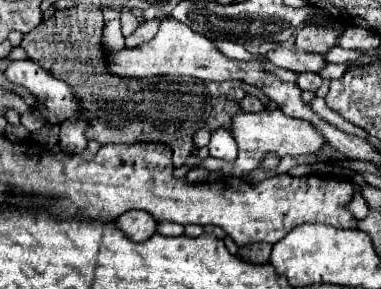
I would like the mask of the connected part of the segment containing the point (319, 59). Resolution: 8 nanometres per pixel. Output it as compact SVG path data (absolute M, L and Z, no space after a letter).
M278 48L266 54L268 60L280 68L292 70L292 72L320 72L328 66L326 58L314 52L298 52L294 48Z

